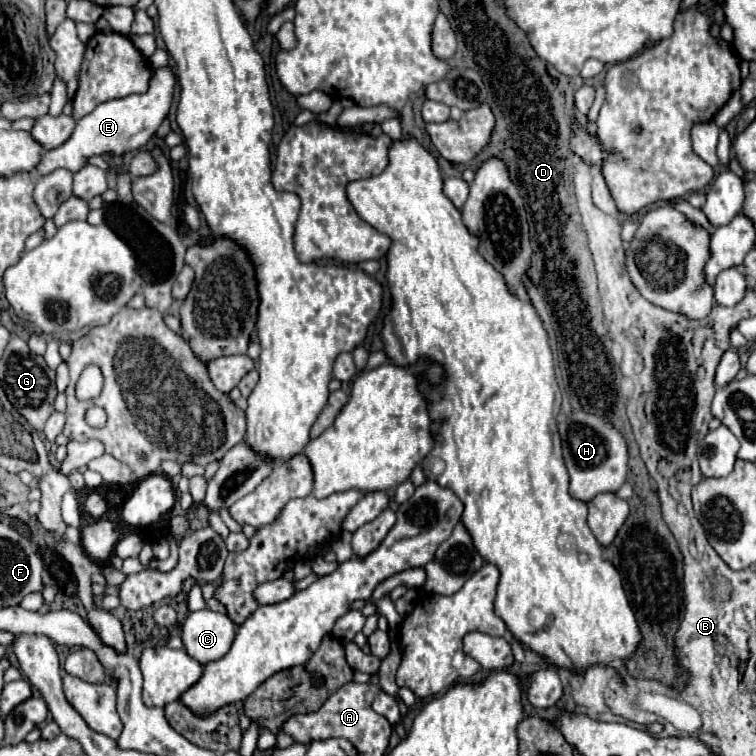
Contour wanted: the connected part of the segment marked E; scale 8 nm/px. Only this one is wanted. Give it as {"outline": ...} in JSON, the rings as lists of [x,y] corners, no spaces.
{"outline":[[[155,68],[149,90],[145,94],[133,94],[127,98],[99,104],[91,114],[77,120],[77,126],[65,144],[41,154],[35,172],[47,176],[57,168],[69,168],[75,174],[89,164],[91,156],[103,156],[103,154],[123,156],[145,146],[161,126],[163,118],[169,114],[171,100],[173,100],[173,86],[175,86],[175,78],[171,74],[171,68]]]}

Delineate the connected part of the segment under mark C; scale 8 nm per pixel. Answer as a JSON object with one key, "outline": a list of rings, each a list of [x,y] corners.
{"outline":[[[203,608],[189,614],[181,626],[181,638],[187,654],[197,662],[207,664],[229,652],[235,638],[235,624],[227,614]]]}

